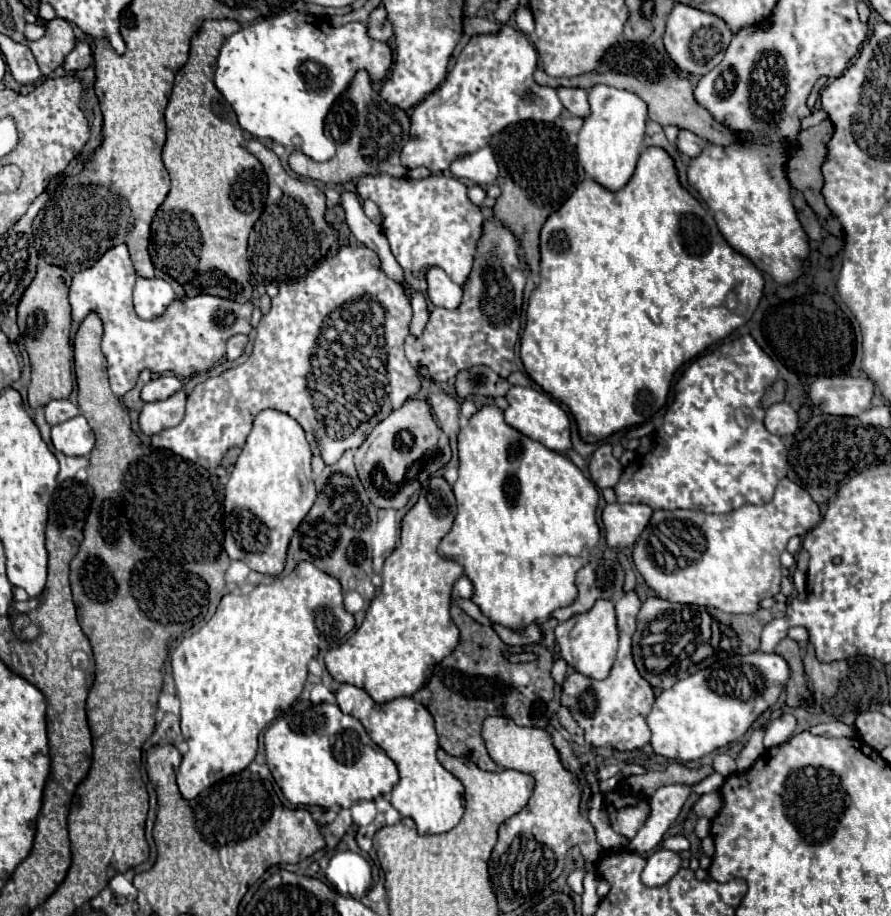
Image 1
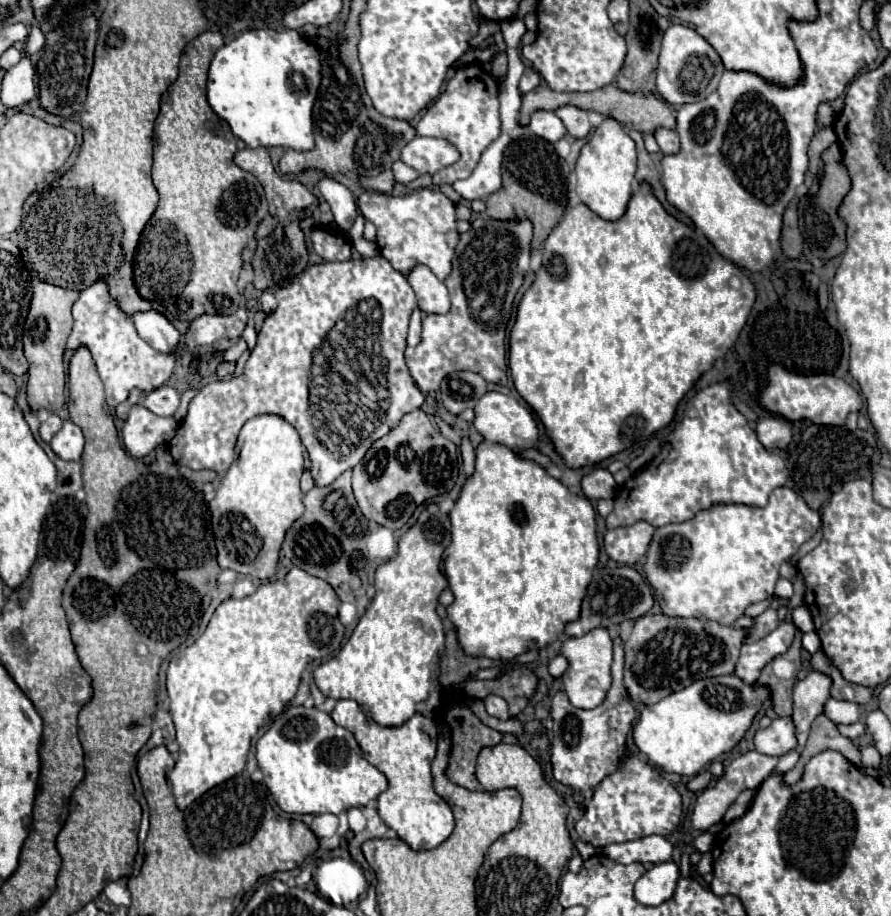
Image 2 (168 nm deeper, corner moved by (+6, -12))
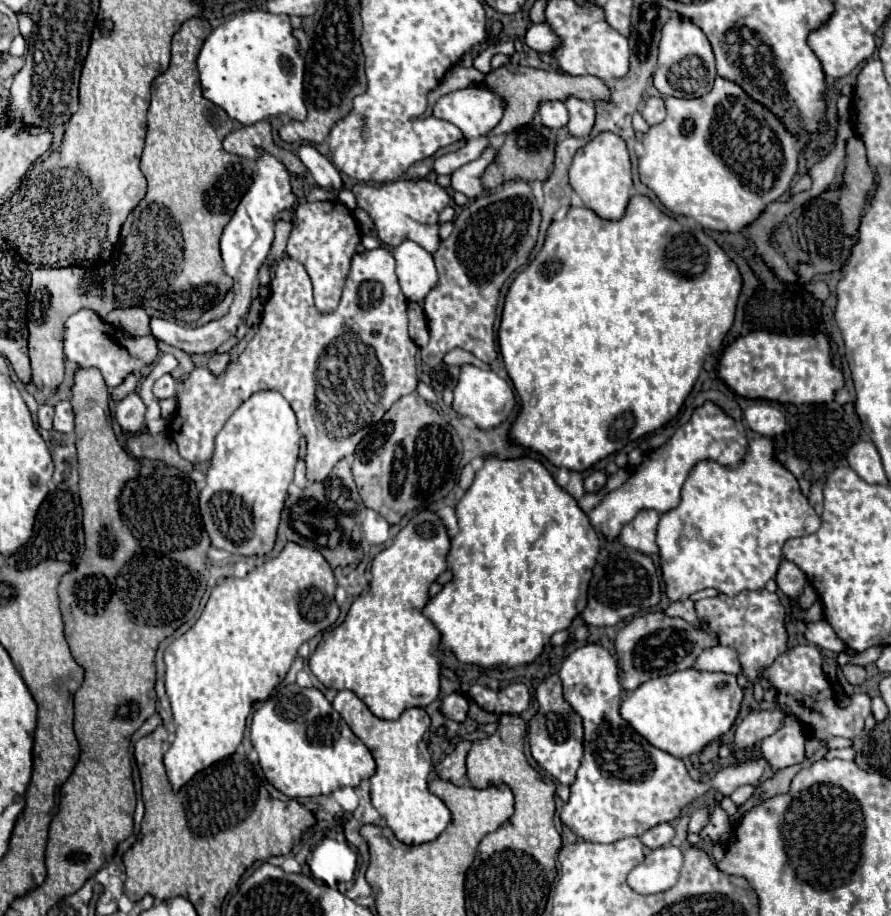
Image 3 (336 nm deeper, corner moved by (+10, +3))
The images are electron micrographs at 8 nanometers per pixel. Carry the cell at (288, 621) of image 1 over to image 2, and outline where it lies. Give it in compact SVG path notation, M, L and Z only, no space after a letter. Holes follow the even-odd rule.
M293 567L283 579L259 585L249 597L225 599L215 609L205 633L191 647L179 651L171 659L167 669L167 695L171 699L169 711L177 729L179 757L169 773L169 781L179 809L191 805L211 787L239 775L245 769L255 731L269 719L277 717L295 697L307 663L327 659L339 651L345 633L345 627L337 617L339 603L337 593L325 583L325 579Z

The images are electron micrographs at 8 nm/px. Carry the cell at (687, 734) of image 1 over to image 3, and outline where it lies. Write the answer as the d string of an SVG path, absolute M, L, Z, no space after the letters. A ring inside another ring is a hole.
M687 668L633 690L621 704L621 716L655 748L675 758L699 754L707 744L719 740L733 726L743 702L737 676Z

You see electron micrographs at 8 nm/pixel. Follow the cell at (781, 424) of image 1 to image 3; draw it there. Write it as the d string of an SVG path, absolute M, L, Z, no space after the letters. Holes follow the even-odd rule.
M755 402L745 410L747 426L761 436L777 436L787 428L786 418L775 402Z

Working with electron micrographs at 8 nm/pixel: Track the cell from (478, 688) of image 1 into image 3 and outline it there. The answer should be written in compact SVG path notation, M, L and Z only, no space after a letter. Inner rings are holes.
M459 750L445 756L435 766L435 772L439 774L439 778L447 780L447 782L453 782L457 786L467 786L469 778L467 778L467 768L465 768L465 756L467 754L459 754Z

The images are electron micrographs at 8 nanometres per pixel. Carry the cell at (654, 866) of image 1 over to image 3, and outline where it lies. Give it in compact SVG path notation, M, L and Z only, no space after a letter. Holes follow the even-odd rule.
M675 846L655 848L645 856L645 860L639 866L635 866L629 872L627 884L637 894L657 894L669 890L677 882L681 864L683 856L679 848Z

